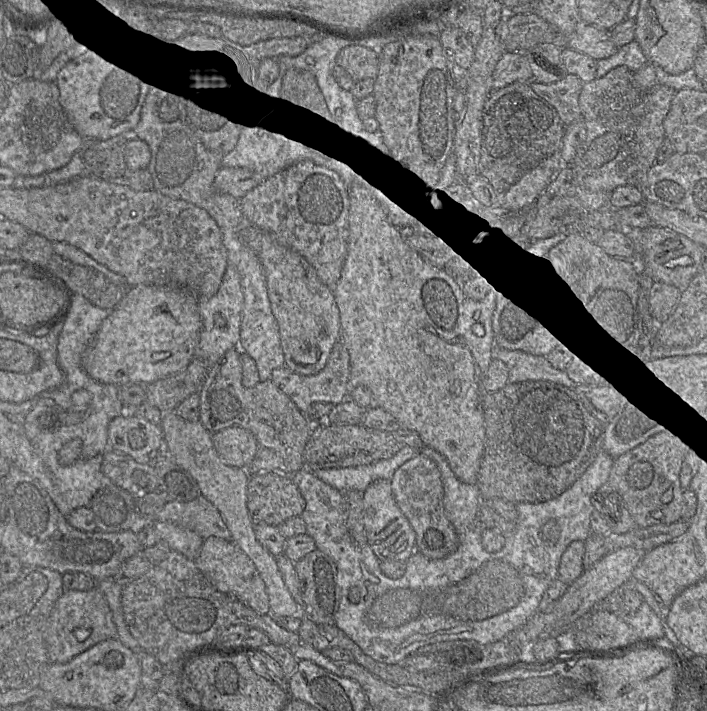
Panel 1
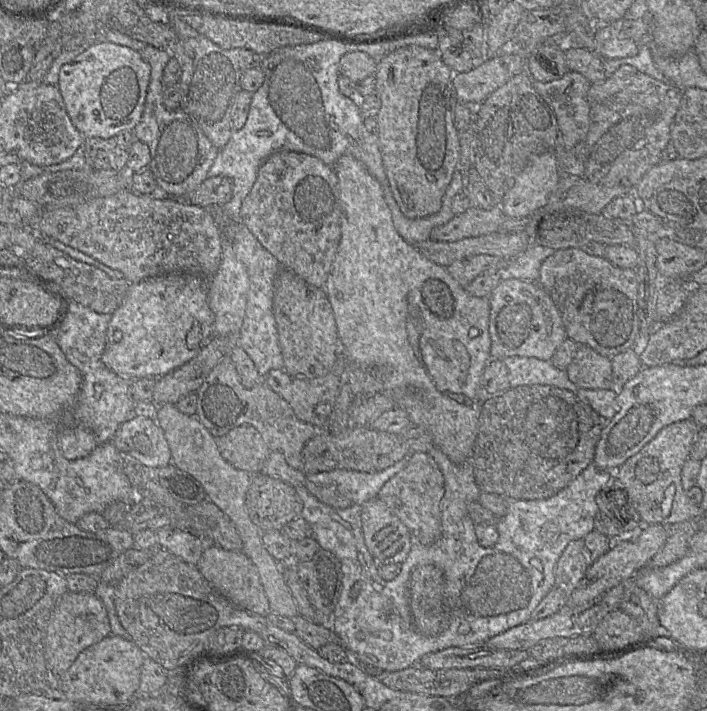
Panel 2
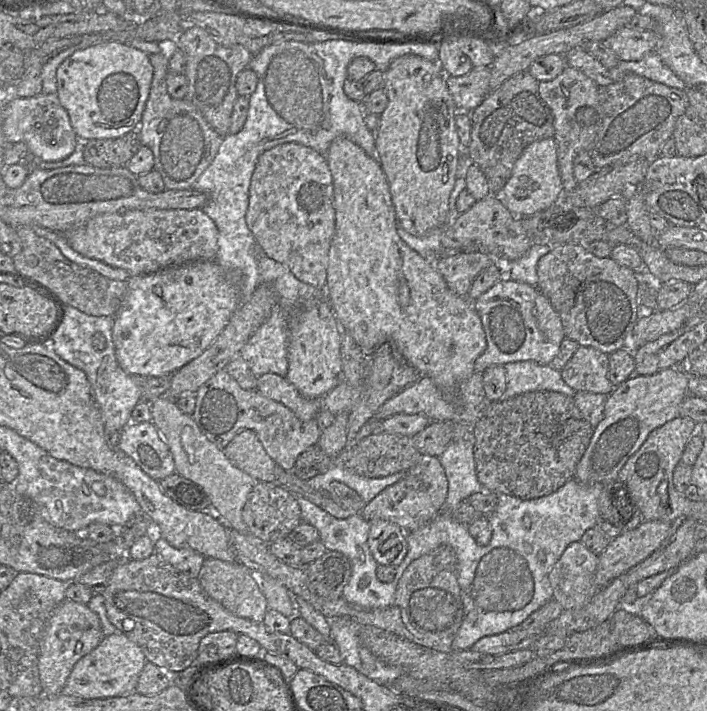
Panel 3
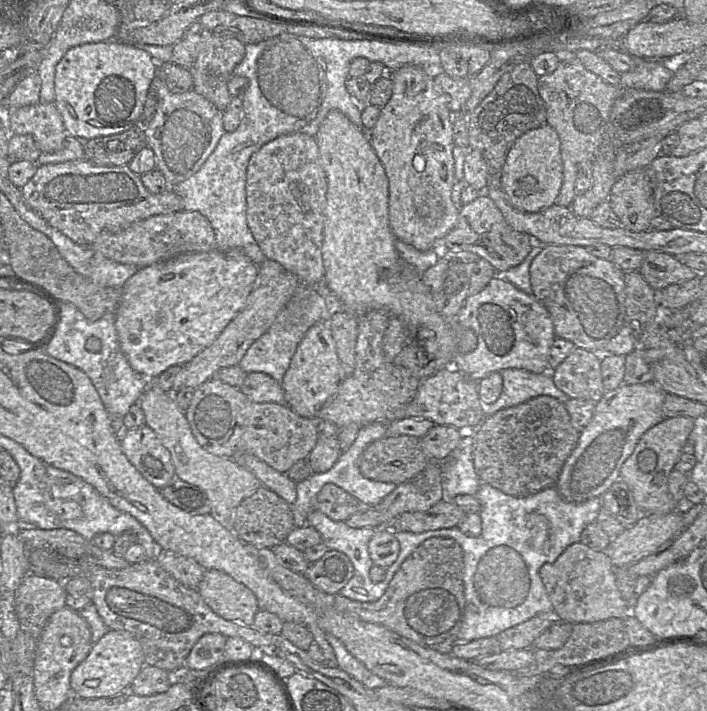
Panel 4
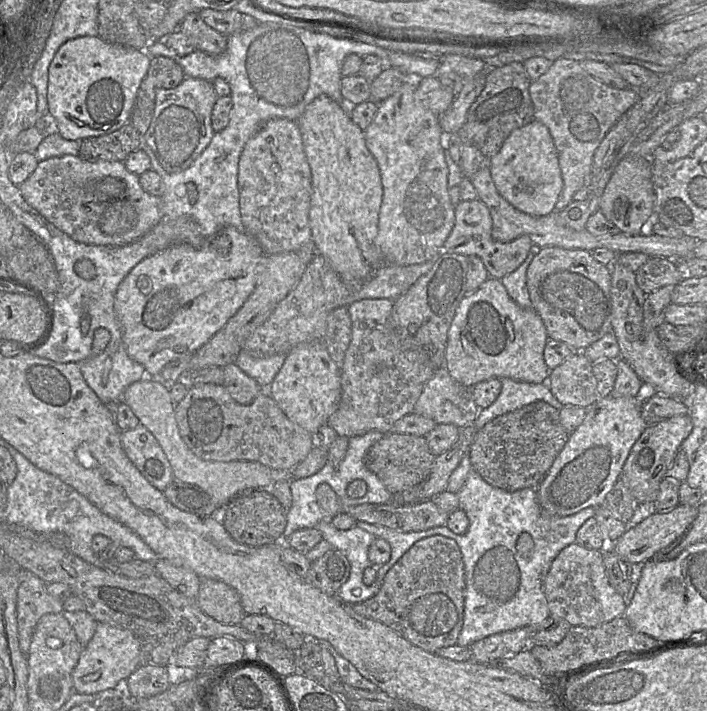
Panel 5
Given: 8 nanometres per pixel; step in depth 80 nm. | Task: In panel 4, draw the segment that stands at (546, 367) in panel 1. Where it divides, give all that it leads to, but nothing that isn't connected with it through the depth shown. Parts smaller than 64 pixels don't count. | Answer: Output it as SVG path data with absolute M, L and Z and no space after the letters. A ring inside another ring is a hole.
M507 368L499 372L503 378L502 393L494 403L484 406L485 417L540 395L552 396L564 404L570 399L556 387L551 373L537 374L518 368Z

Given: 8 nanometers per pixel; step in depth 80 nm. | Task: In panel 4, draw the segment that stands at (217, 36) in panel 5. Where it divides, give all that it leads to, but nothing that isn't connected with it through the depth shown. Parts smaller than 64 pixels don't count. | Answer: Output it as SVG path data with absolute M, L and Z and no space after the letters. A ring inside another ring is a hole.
M199 21L194 22L185 31L180 41L193 57L193 65L189 69L193 78L193 90L223 112L232 98L227 83L234 68L245 56L245 45L236 39L213 35Z

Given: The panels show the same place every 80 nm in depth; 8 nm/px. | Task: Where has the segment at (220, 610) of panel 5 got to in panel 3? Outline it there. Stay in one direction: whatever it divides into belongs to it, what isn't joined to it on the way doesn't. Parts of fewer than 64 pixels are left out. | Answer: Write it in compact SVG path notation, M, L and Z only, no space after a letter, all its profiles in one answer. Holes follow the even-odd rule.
M205 558L198 580L203 590L232 614L248 620L262 622L268 605L258 585L258 574L238 561L226 562Z

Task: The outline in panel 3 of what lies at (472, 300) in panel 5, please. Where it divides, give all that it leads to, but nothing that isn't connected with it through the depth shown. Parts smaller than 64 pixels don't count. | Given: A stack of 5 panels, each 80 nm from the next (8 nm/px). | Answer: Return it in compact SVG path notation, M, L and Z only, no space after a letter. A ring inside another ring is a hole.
M499 280L474 300L481 319L487 346L475 360L474 371L483 373L488 367L510 362L532 360L548 365L559 352L566 337L558 312L548 298L535 286L523 282Z

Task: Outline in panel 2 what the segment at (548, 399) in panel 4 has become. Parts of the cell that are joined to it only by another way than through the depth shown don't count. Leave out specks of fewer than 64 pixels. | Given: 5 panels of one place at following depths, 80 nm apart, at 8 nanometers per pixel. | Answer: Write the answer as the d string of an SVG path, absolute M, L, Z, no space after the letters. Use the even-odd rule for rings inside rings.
M524 385L508 388L481 403L478 432L472 463L481 492L520 500L547 499L566 487L591 462L602 432L602 425L590 416L576 394L550 385Z

